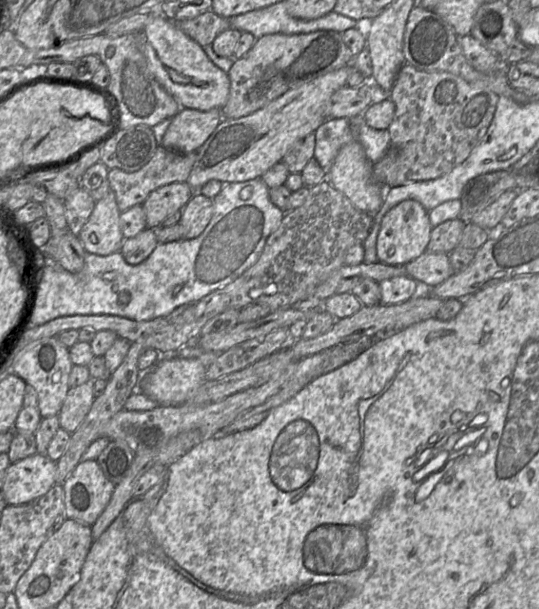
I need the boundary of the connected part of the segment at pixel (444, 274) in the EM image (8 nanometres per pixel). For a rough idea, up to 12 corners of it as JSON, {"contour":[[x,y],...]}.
{"contour":[[428,250],[404,265],[434,288],[454,273],[448,254]]}

